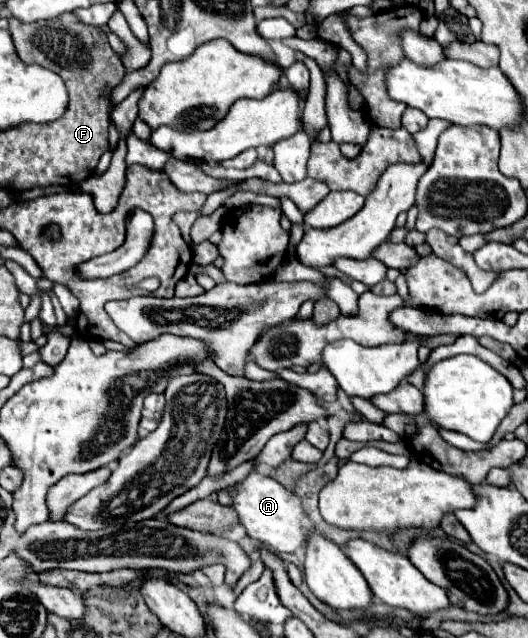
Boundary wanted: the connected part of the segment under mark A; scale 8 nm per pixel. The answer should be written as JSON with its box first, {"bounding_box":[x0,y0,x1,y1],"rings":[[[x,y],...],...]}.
{"bounding_box":[229,470,315,552],"rings":[[[253,470],[243,482],[229,488],[229,492],[233,494],[233,508],[239,514],[239,522],[247,530],[247,536],[261,540],[277,552],[297,552],[305,546],[309,532],[315,530],[303,514],[301,500],[285,490],[277,480],[263,476],[257,470]]]}

